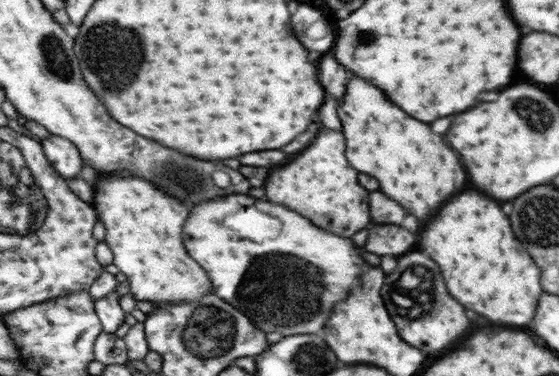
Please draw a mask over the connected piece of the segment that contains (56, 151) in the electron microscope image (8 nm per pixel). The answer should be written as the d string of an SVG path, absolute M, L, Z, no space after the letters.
M51 134L41 139L41 142L49 161L65 179L75 179L80 176L81 169L83 169L83 158L80 149L75 147L73 141Z

